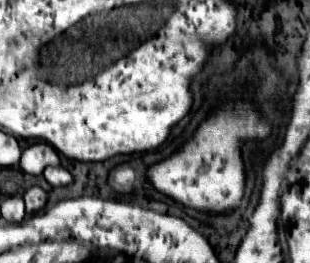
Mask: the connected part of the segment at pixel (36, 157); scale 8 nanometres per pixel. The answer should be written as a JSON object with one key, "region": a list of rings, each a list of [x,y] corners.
{"region":[[[33,143],[33,145],[29,145],[23,151],[21,161],[19,161],[19,167],[25,173],[31,173],[31,175],[41,175],[43,169],[49,167],[49,165],[59,165],[59,155],[49,143]]]}

